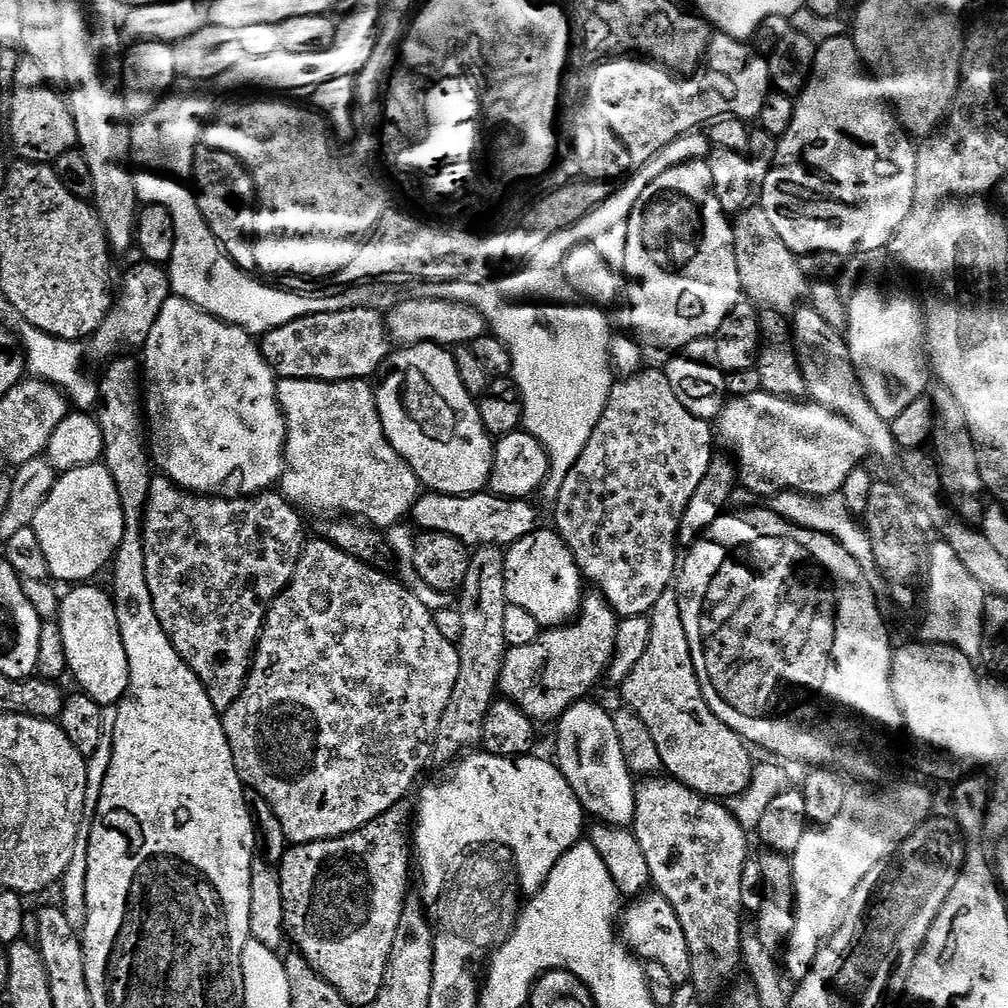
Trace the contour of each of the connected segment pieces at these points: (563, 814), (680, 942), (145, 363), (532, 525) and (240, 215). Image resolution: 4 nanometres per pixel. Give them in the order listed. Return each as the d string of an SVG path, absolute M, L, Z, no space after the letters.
M472 750L453 768L456 769L449 780L444 780L441 784L426 785L420 792L420 801L415 801L414 804L414 827L410 832L410 845L414 853L415 871L420 871L418 892L425 905L432 906L436 899L437 903L445 895L450 873L453 871L452 860L458 859L460 852L475 844L501 844L502 847L509 848L512 860L516 863L515 879L518 881L519 891L528 898L536 896L538 890L542 890L546 878L550 878L550 870L558 866L558 858L581 843L585 835L586 813L578 802L578 794L574 794L570 782L566 782L562 770L551 759L539 760L536 754L502 758L483 750Z
M655 890L635 897L629 904L632 905L623 909L618 920L618 932L628 951L641 961L659 962L677 986L689 983L690 950L686 946L686 934L682 934L682 922L678 922L678 914L674 914L674 906L670 906L663 894Z
M169 296L142 349L142 403L153 465L187 492L232 494L252 498L279 485L286 471L284 411L276 397L278 377L260 353L259 343L238 326L227 324L186 302Z
M431 490L425 491L417 498L412 506L410 520L417 524L417 529L425 532L441 532L450 534L450 538L458 538L458 542L467 544L469 549L478 548L502 548L509 549L522 538L526 538L530 533L537 531L540 516L536 513L536 508L532 505L531 499L519 500L518 498L502 498L487 490L475 492L473 496L451 496Z
M200 144L197 145L195 152L192 182L196 187L200 213L210 226L216 241L240 269L249 274L255 273L257 203L256 187L253 186L251 171L233 155L224 151L210 150Z

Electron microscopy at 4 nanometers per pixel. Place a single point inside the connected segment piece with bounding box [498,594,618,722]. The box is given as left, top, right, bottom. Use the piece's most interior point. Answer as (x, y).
(558, 669)

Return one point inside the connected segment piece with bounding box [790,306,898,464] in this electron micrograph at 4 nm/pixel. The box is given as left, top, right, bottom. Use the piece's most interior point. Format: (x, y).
(823, 356)

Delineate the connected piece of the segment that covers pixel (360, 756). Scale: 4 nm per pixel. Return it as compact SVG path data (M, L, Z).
M323 538L309 539L304 545L294 578L278 594L278 598L268 608L264 628L256 642L256 655L252 670L244 681L242 694L222 713L226 738L234 754L234 766L245 789L257 792L274 810L282 824L285 841L289 845L314 843L319 840L336 839L373 822L396 803L403 801L411 790L412 783L420 776L420 771L432 760L432 741L438 734L438 722L442 722L442 713L446 711L446 702L450 702L450 693L454 691L454 682L458 682L458 662L460 650L451 644L442 634L438 634L433 609L427 608L399 579L391 580L372 569L371 563L355 560L340 548Z

